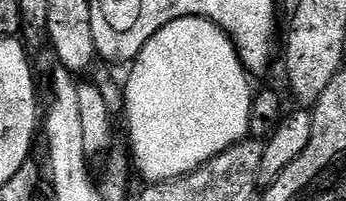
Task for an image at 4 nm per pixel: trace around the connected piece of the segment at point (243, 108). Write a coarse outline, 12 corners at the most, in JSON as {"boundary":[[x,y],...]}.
{"boundary":[[207,16],[138,55],[143,174],[252,133],[252,75]]}

